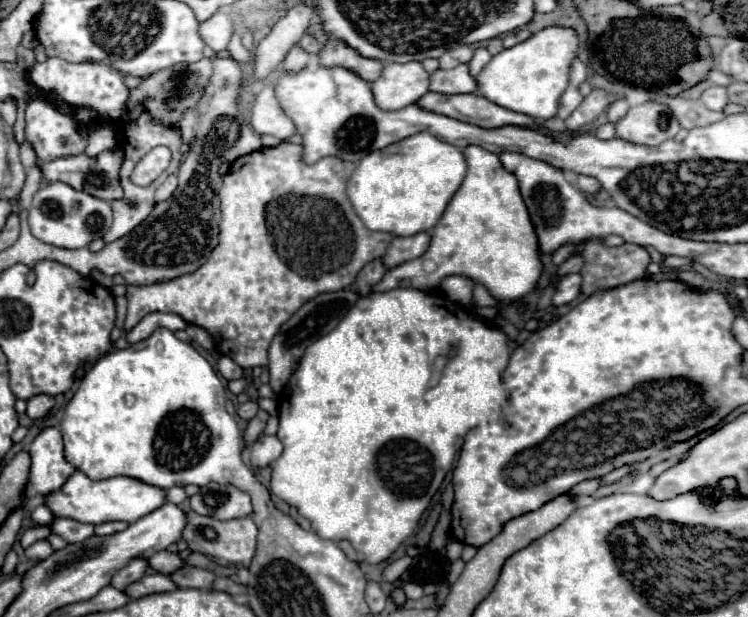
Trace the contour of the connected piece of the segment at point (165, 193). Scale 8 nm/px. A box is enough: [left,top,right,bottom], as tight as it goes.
[156,175,178,203]

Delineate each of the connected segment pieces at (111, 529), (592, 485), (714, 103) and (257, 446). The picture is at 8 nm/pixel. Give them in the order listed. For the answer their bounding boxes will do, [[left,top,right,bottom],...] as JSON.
[[96,523,128,535],[570,479,600,499],[700,87,728,111],[250,435,282,469]]

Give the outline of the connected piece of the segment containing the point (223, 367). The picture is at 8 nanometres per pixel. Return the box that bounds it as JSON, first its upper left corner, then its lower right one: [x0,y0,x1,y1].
[218,357,244,381]

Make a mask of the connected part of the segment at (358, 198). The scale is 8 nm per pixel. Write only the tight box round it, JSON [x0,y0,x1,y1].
[348,131,464,237]

